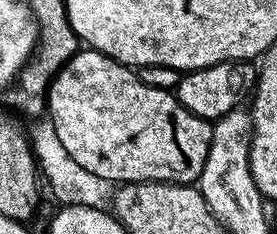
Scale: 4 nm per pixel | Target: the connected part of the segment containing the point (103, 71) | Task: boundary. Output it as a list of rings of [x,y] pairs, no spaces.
[[[91,48],[81,49],[66,65],[58,72],[58,76],[52,81],[52,86],[48,89],[46,99],[46,114],[52,119],[54,129],[58,134],[62,145],[75,163],[82,164],[86,171],[92,172],[95,176],[100,176],[113,184],[127,184],[130,182],[177,182],[183,186],[196,184],[200,181],[202,164],[206,164],[206,152],[210,152],[210,136],[212,135],[212,122],[207,118],[194,116],[176,99],[175,93],[162,88],[150,88],[150,84],[142,84],[139,73],[135,69],[129,68],[123,62],[115,62],[107,54],[100,54]]]

